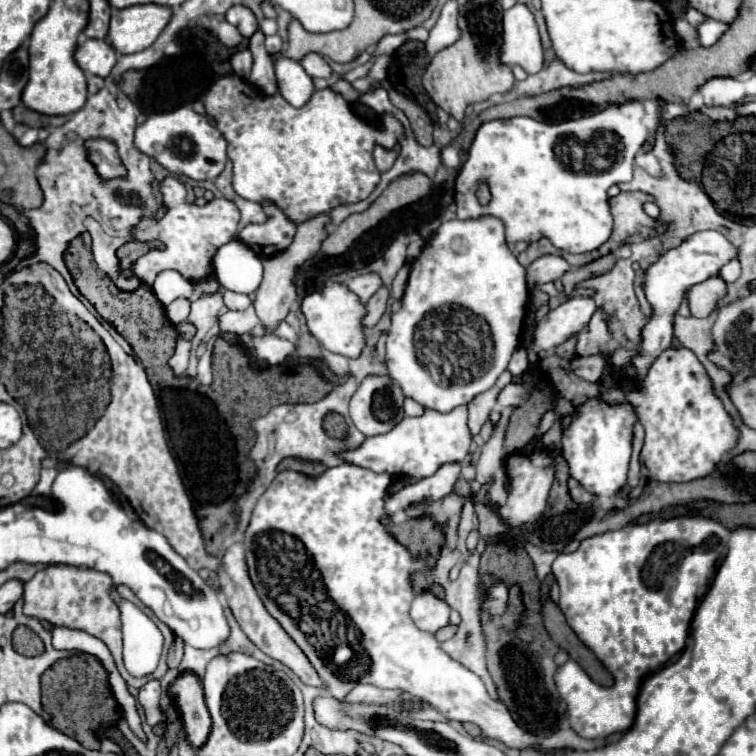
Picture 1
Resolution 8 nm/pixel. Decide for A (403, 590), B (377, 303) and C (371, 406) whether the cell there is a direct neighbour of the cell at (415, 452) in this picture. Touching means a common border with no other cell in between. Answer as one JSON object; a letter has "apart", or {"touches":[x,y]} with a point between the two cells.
{"A":{"touches":[369,469]},"B":"apart","C":{"touches":[386,431]}}

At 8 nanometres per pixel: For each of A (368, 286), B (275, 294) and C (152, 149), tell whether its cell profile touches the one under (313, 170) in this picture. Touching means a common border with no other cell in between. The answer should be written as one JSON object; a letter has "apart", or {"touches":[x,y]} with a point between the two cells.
{"A":"apart","B":{"touches":[314,216]},"C":{"touches":[224,139]}}

